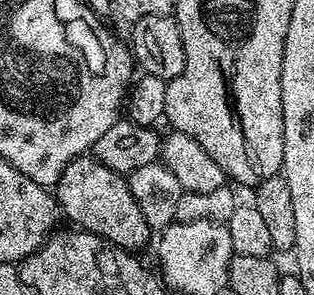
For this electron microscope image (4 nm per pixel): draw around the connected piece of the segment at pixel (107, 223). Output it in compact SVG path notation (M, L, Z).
M79 157L60 173L56 184L56 198L61 214L71 219L75 228L99 235L116 247L123 247L128 252L141 252L141 247L152 239L152 229L132 197L130 180L125 175L108 169L99 159Z

